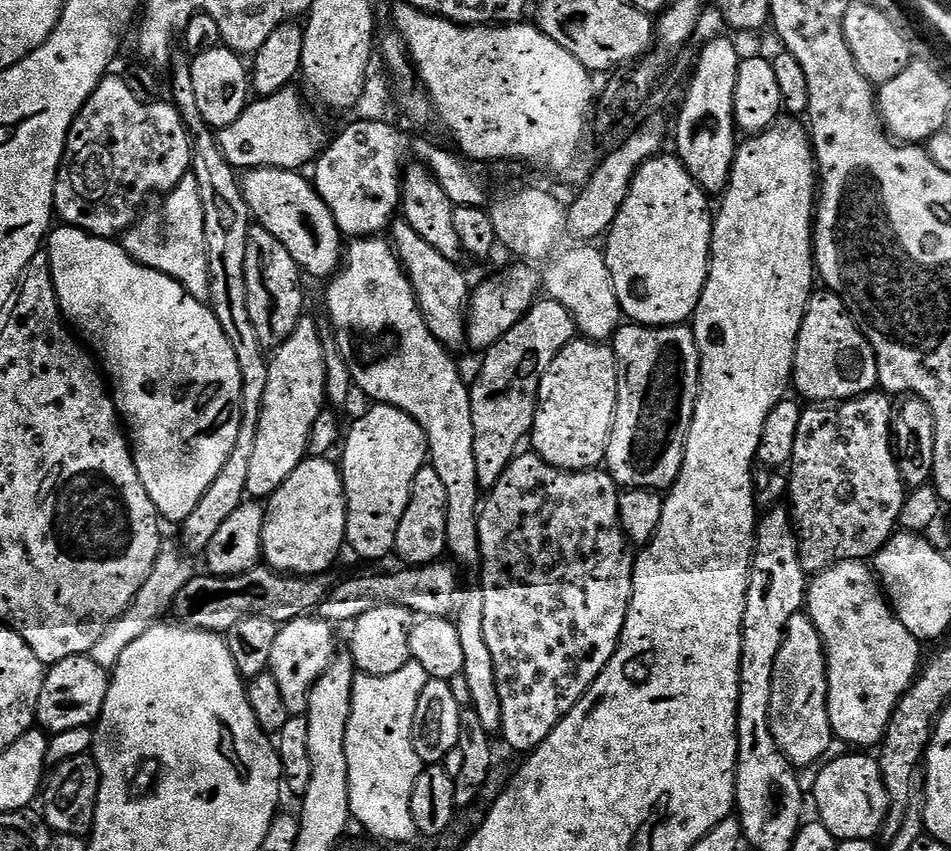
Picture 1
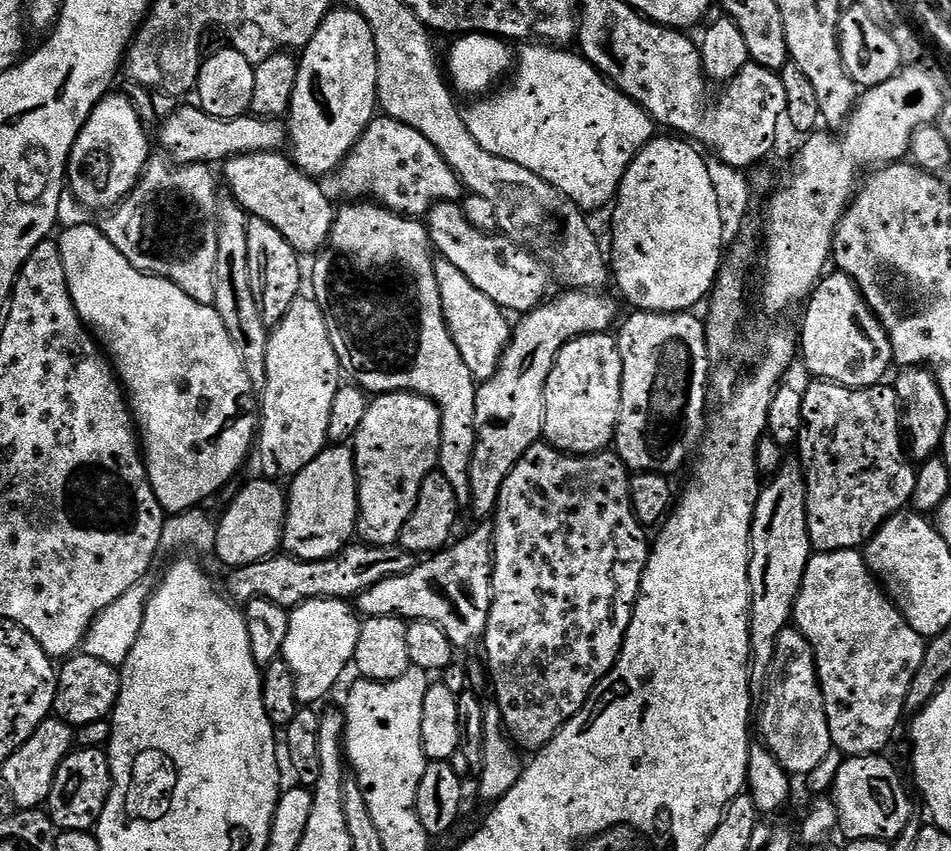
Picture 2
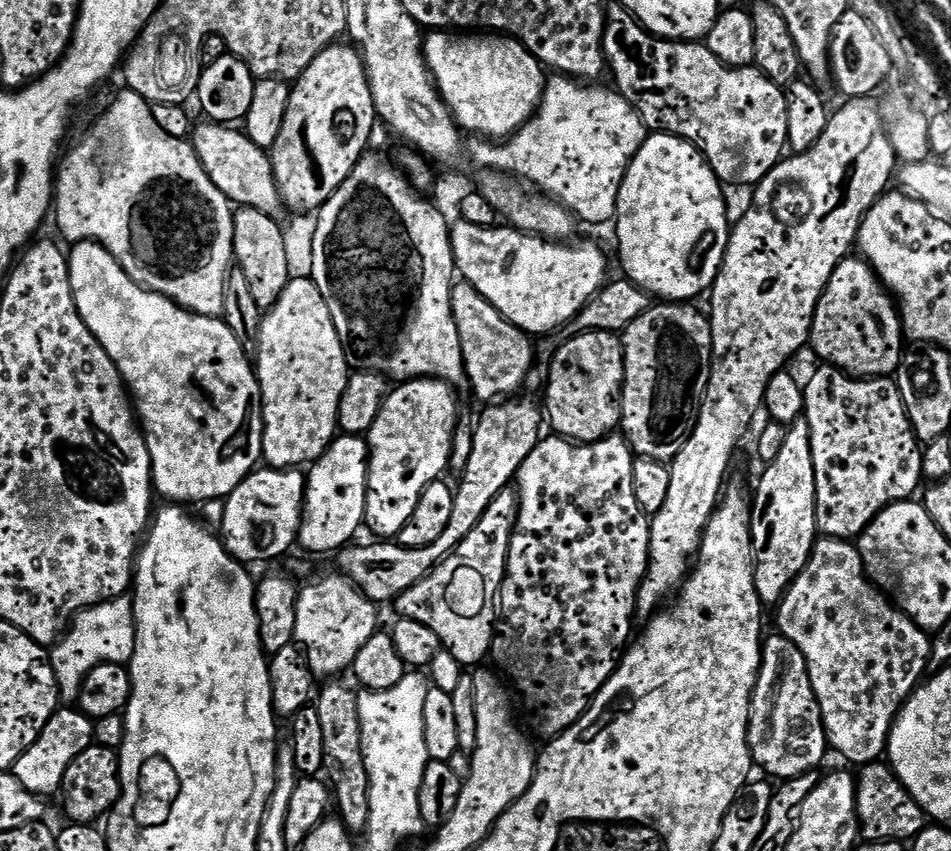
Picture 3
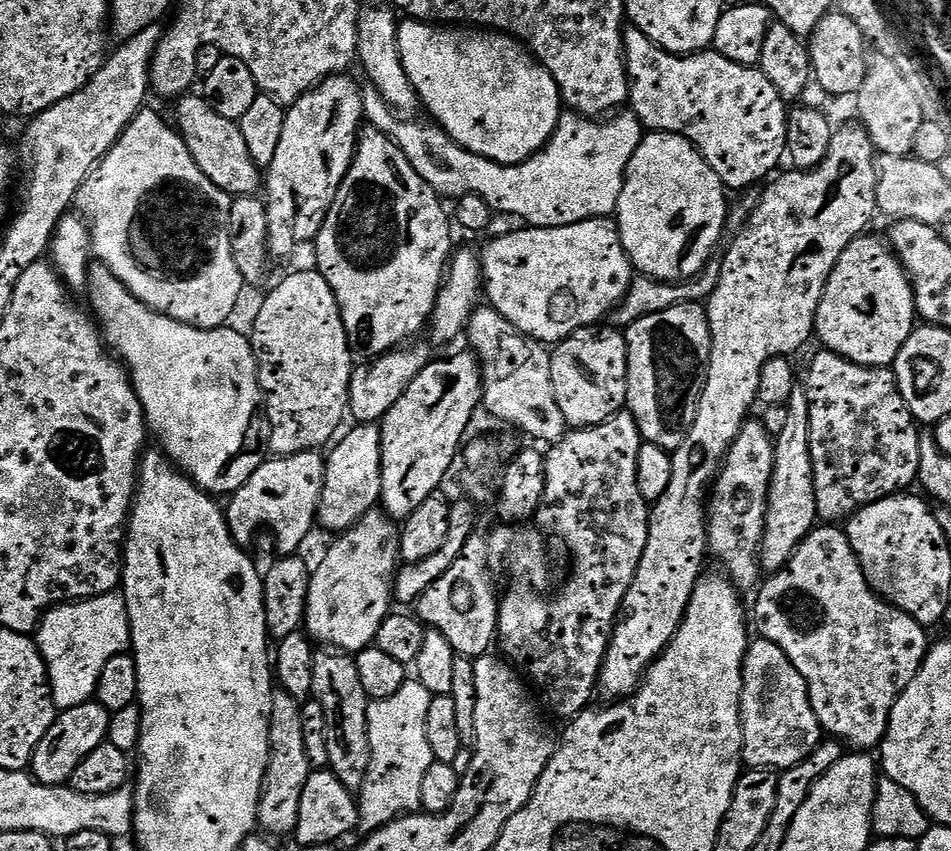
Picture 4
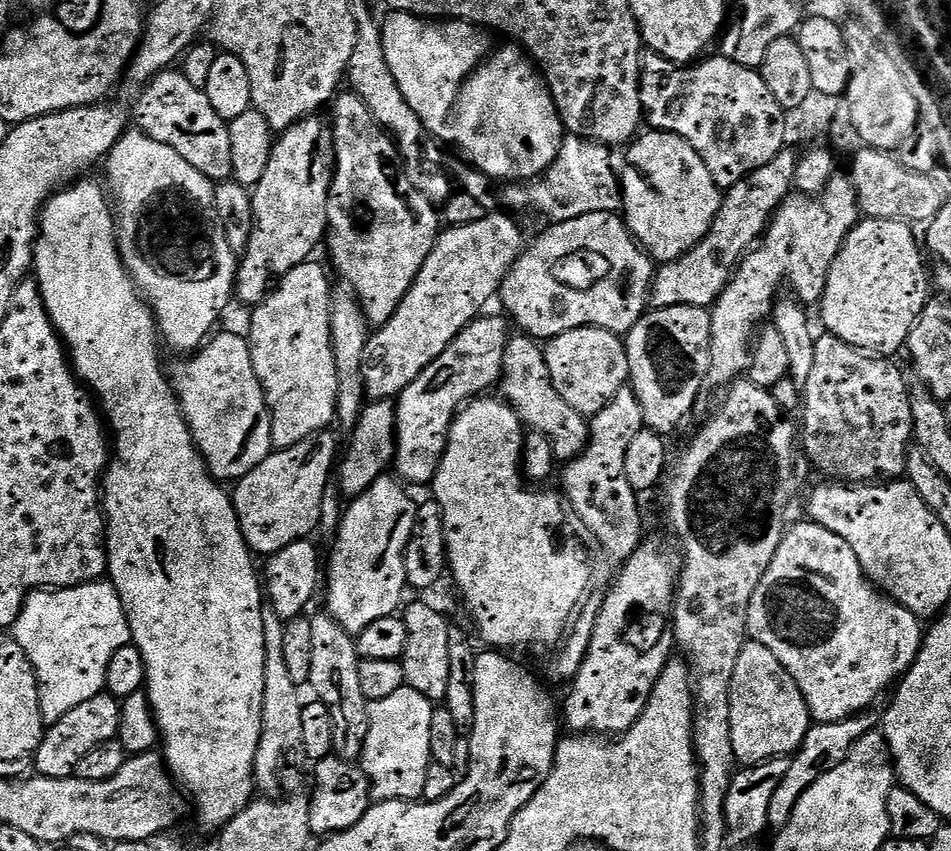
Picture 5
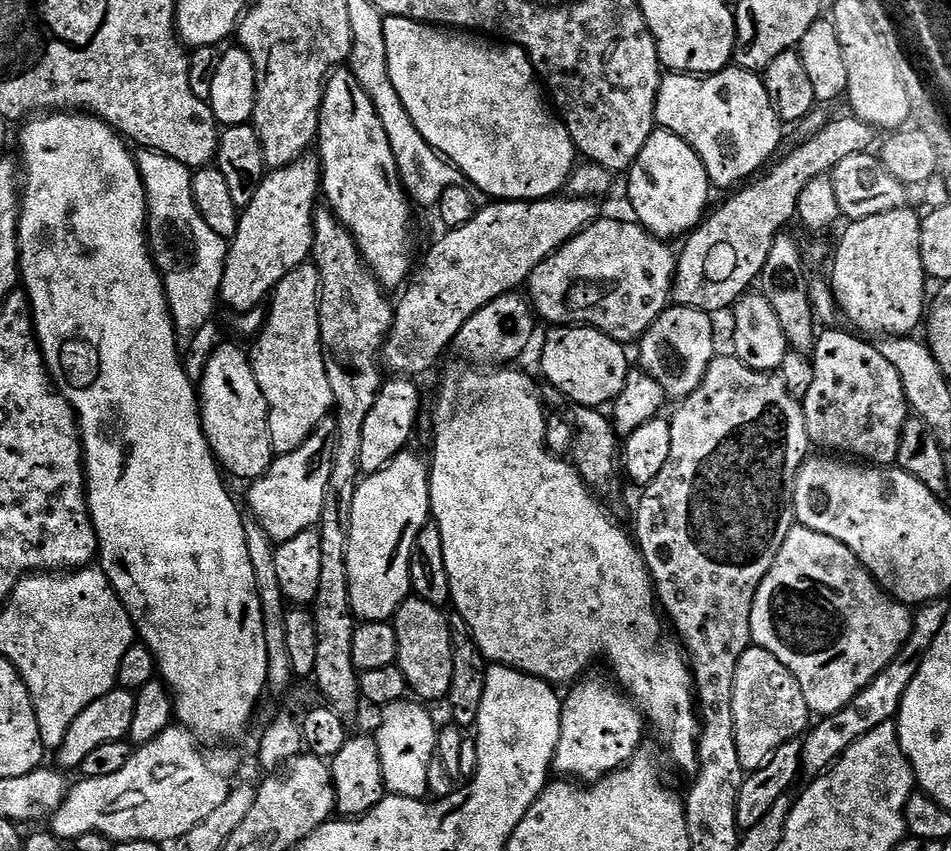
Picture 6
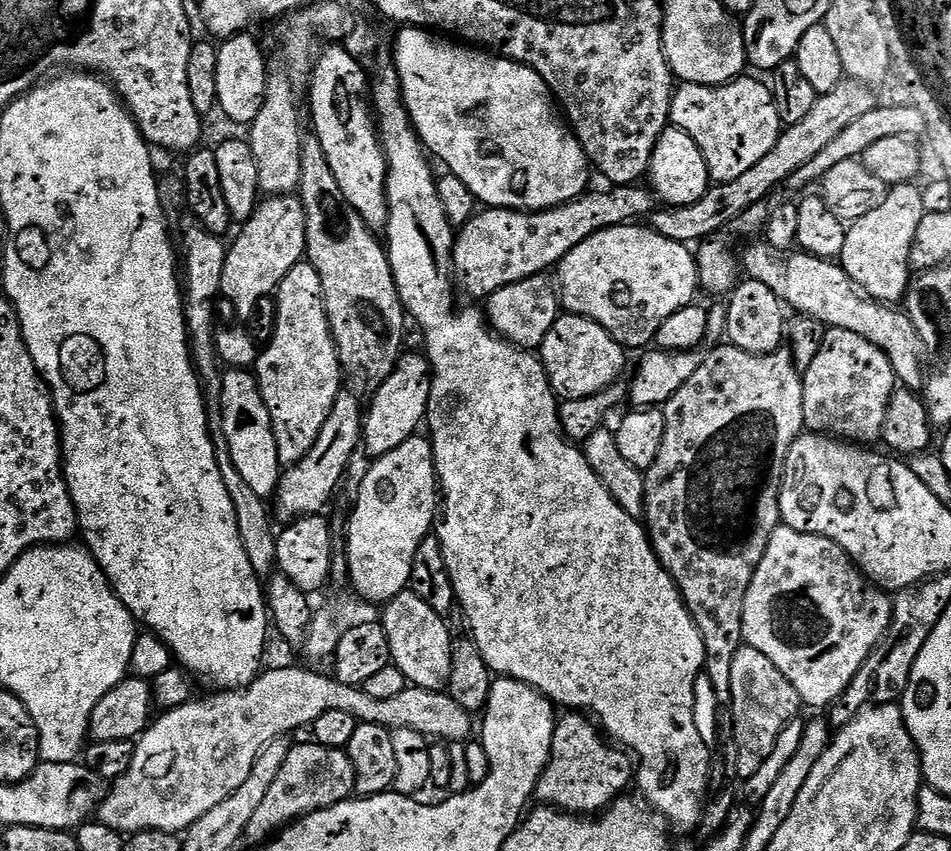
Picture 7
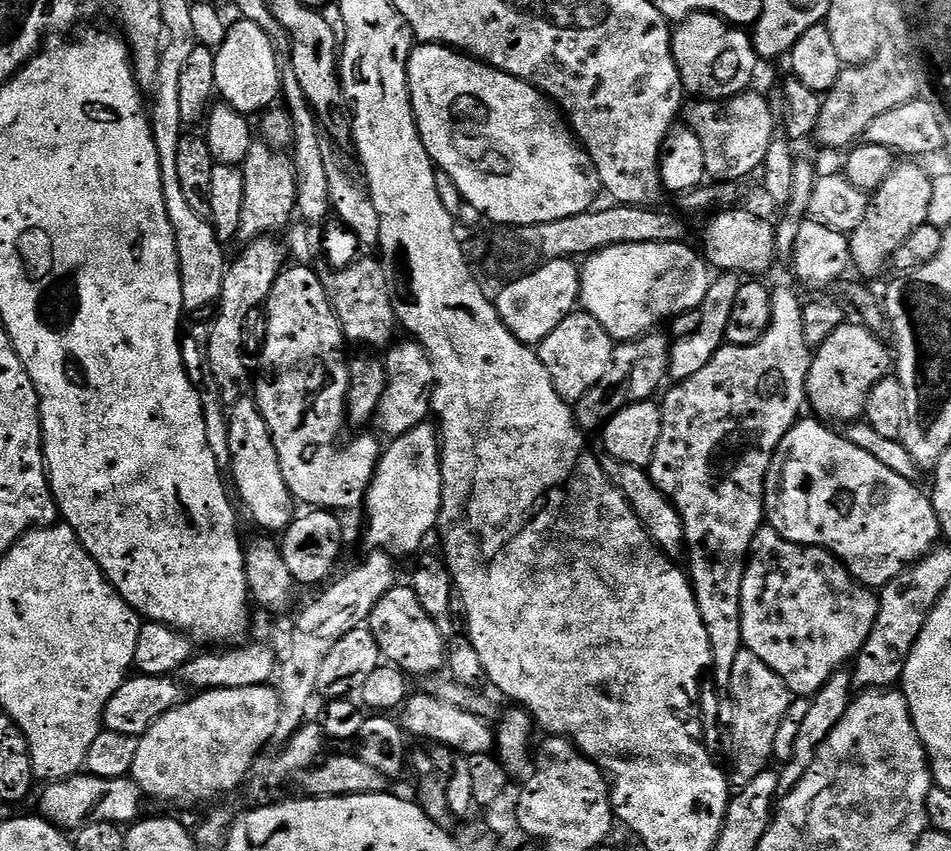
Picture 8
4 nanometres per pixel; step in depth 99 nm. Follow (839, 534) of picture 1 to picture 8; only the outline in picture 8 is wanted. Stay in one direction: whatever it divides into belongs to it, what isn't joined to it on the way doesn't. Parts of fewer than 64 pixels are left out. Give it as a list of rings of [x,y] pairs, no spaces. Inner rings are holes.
[[[845,322],[842,326],[838,326],[838,330],[834,330],[834,334],[830,334],[830,338],[826,338],[826,342],[822,342],[822,346],[815,349],[812,357],[812,365],[808,371],[806,400],[810,408],[817,412],[813,413],[824,422],[833,422],[832,420],[859,421],[868,406],[870,392],[874,390],[874,386],[878,386],[878,382],[883,376],[889,375],[894,364],[894,356],[889,345],[887,348],[880,341],[881,337],[864,327],[863,323],[855,323]]]

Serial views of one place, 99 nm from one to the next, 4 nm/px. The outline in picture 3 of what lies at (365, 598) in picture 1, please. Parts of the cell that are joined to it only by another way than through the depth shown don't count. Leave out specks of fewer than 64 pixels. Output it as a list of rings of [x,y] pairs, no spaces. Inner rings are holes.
[[[506,487],[499,492],[498,496],[494,498],[494,502],[487,508],[486,513],[483,514],[482,519],[478,525],[474,526],[474,530],[470,530],[470,534],[466,534],[466,538],[462,538],[462,542],[457,548],[449,554],[441,564],[434,569],[426,578],[422,578],[422,582],[418,582],[418,586],[410,586],[410,590],[406,590],[406,594],[402,594],[394,601],[394,608],[400,611],[399,615],[405,620],[413,620],[414,622],[422,622],[422,626],[430,626],[430,630],[434,630],[434,634],[438,634],[441,645],[447,652],[452,654],[457,659],[461,666],[468,666],[468,664],[476,664],[472,666],[480,666],[485,659],[489,659],[492,651],[492,639],[496,636],[496,625],[498,623],[498,597],[500,595],[500,588],[504,584],[504,571],[508,565],[509,542],[512,537],[513,528],[517,522],[517,510],[519,508],[519,495],[513,487]]]

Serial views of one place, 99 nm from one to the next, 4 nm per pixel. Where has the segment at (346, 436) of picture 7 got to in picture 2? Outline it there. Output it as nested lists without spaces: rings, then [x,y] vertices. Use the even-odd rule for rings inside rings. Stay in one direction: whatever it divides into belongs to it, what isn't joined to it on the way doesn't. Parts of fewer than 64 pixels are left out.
[[[259,478],[252,480],[232,500],[232,505],[224,512],[220,525],[216,528],[216,556],[225,564],[225,569],[235,570],[259,560],[277,555],[284,539],[284,515],[288,513],[288,497],[285,489],[275,480]]]

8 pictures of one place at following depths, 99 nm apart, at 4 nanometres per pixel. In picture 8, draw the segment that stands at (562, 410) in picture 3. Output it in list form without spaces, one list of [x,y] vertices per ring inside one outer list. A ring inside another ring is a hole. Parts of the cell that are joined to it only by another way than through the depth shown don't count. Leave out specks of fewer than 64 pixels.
[[[583,310],[572,312],[538,345],[538,355],[542,366],[546,366],[546,374],[554,382],[554,390],[560,397],[569,402],[577,402],[583,395],[596,387],[610,370],[614,341],[606,334],[604,327],[593,316]]]

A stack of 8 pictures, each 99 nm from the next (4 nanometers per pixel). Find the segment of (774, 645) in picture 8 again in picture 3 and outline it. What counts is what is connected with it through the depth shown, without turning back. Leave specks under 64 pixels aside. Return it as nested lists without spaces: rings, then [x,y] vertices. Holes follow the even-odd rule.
[[[817,539],[808,564],[789,586],[788,593],[782,597],[775,612],[779,635],[794,642],[806,658],[831,751],[845,756],[855,766],[879,761],[885,755],[888,735],[892,733],[892,724],[900,708],[929,671],[932,659],[929,633],[904,615],[869,580],[859,547],[846,540]]]

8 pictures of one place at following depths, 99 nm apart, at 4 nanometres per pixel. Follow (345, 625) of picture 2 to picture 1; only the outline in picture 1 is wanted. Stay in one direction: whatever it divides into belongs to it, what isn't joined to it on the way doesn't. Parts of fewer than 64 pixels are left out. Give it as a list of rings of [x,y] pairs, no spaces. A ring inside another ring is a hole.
[[[316,614],[289,620],[281,627],[280,634],[274,642],[270,671],[278,686],[282,686],[282,698],[286,698],[286,706],[292,713],[307,713],[312,688],[324,677],[332,661],[337,659],[336,632],[337,629],[332,624],[327,620],[321,620]]]

